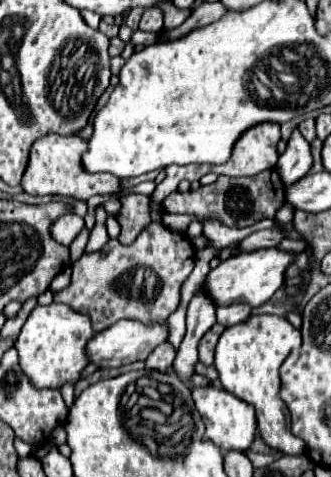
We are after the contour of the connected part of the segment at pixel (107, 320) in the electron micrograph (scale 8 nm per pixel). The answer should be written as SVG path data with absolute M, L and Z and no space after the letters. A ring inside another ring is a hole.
M151 222L133 244L123 246L119 240L109 240L99 252L83 254L71 264L71 284L55 294L55 302L71 306L75 312L89 314L93 330L101 332L123 318L137 318L141 322L163 322L179 308L181 286L193 272L195 248L185 234L171 232L163 222ZM135 268L149 268L157 276L157 292L151 298L133 298L125 288L125 276Z

